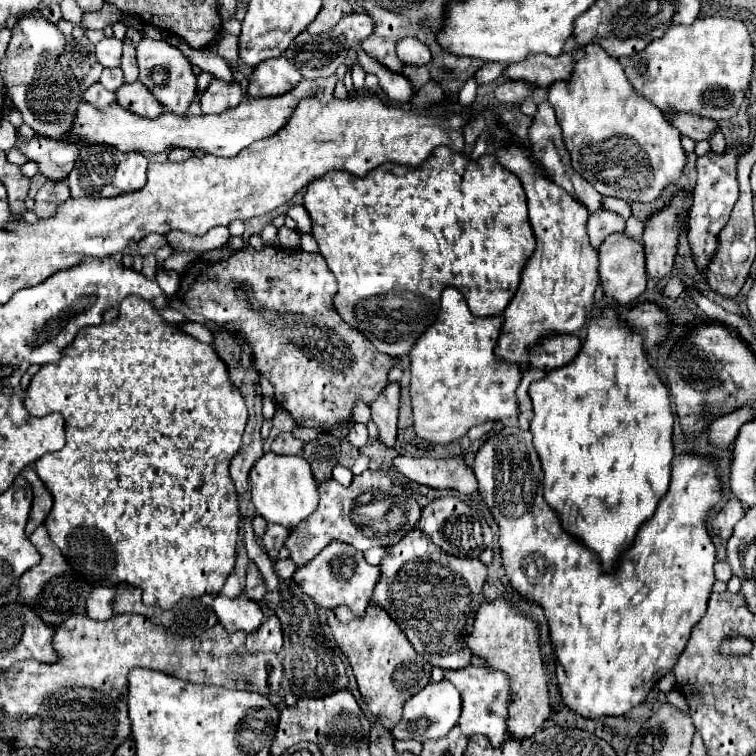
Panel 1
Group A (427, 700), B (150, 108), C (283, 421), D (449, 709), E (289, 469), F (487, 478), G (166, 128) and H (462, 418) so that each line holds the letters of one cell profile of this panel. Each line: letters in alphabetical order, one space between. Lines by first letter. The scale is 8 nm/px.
A D
B
C
E
F
G
H

